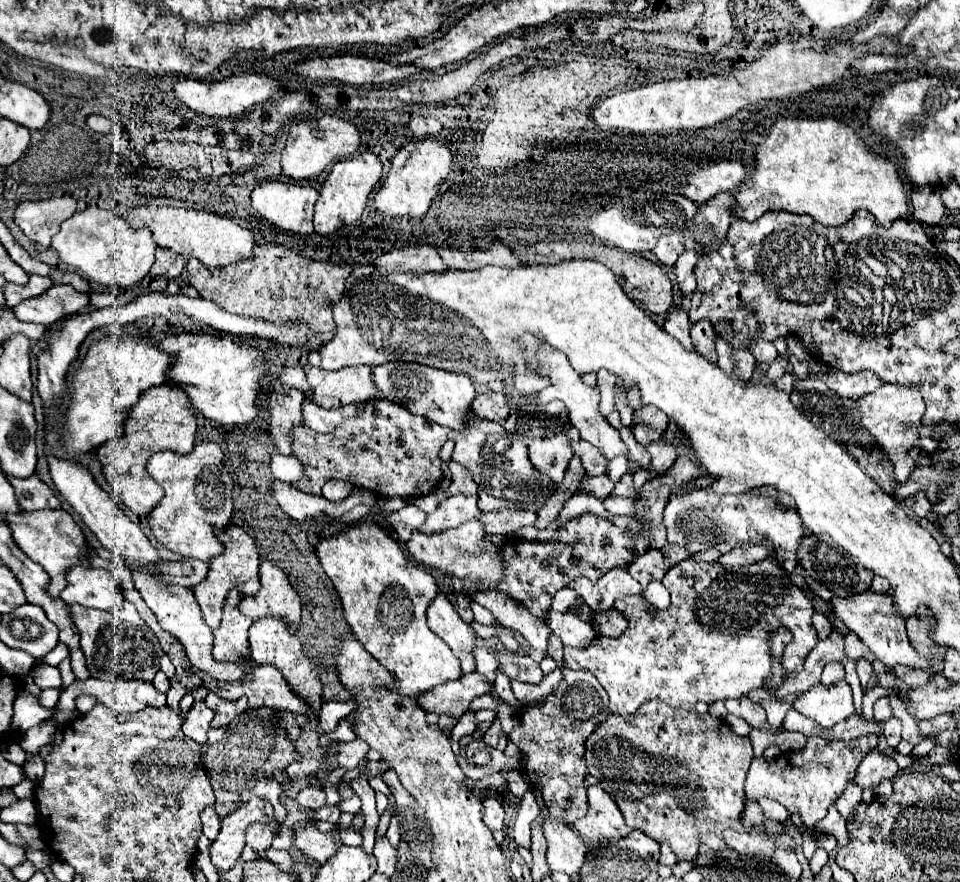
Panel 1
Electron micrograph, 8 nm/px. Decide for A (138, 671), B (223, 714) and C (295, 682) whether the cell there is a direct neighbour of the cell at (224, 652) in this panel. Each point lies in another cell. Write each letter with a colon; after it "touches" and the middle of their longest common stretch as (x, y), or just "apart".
A: apart
B: apart
C: touches (248, 641)

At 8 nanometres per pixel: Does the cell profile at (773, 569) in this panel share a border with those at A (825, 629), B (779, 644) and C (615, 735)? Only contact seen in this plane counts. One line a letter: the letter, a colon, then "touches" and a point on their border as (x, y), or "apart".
A: touches (814, 626)
B: touches (786, 645)
C: touches (648, 701)

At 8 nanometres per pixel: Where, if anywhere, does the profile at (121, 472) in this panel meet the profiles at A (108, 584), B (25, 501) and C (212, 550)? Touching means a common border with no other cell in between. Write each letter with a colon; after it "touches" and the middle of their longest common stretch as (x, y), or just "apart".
A: apart
B: apart
C: touches (154, 479)

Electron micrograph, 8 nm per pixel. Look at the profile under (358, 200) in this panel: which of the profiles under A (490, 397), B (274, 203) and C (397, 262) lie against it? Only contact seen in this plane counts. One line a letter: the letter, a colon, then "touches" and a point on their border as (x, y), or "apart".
A: apart
B: touches (314, 211)
C: apart

